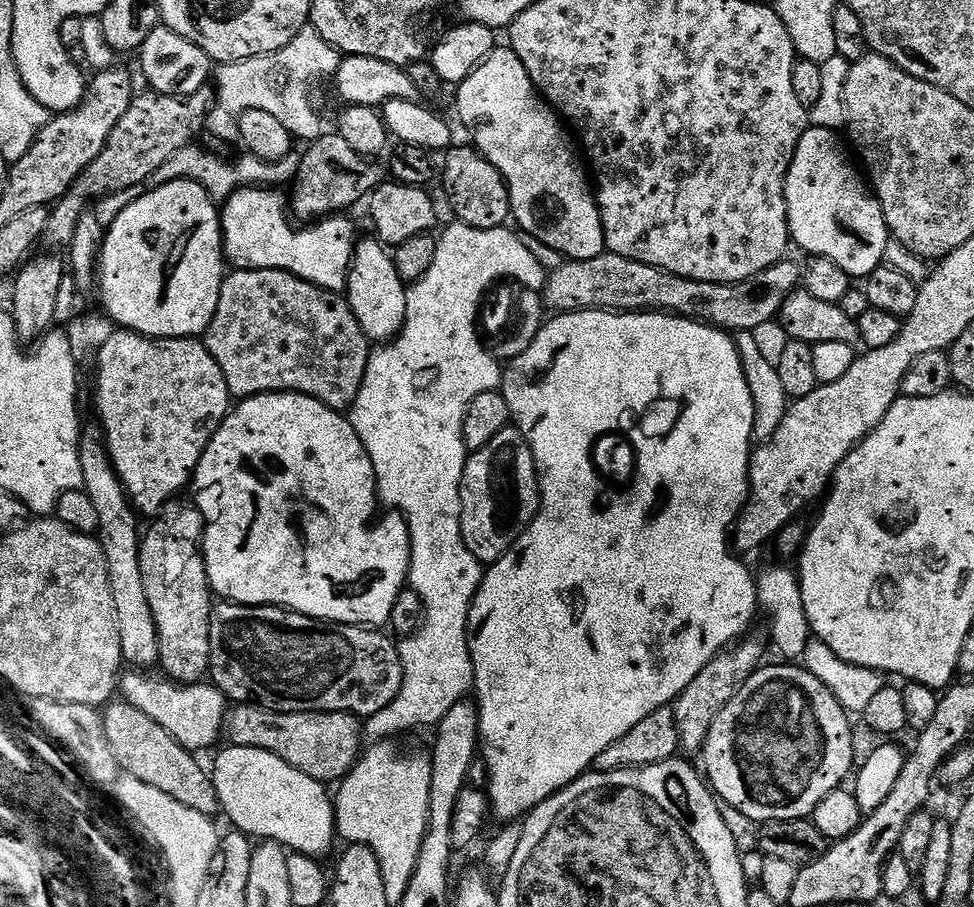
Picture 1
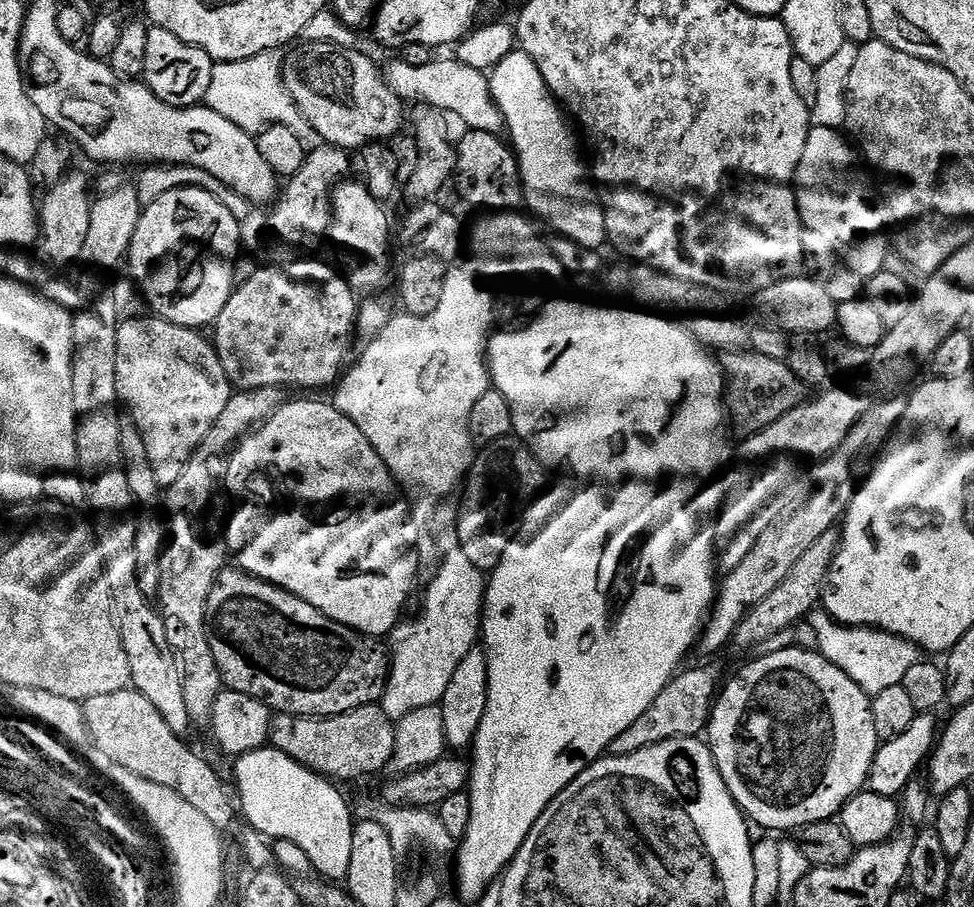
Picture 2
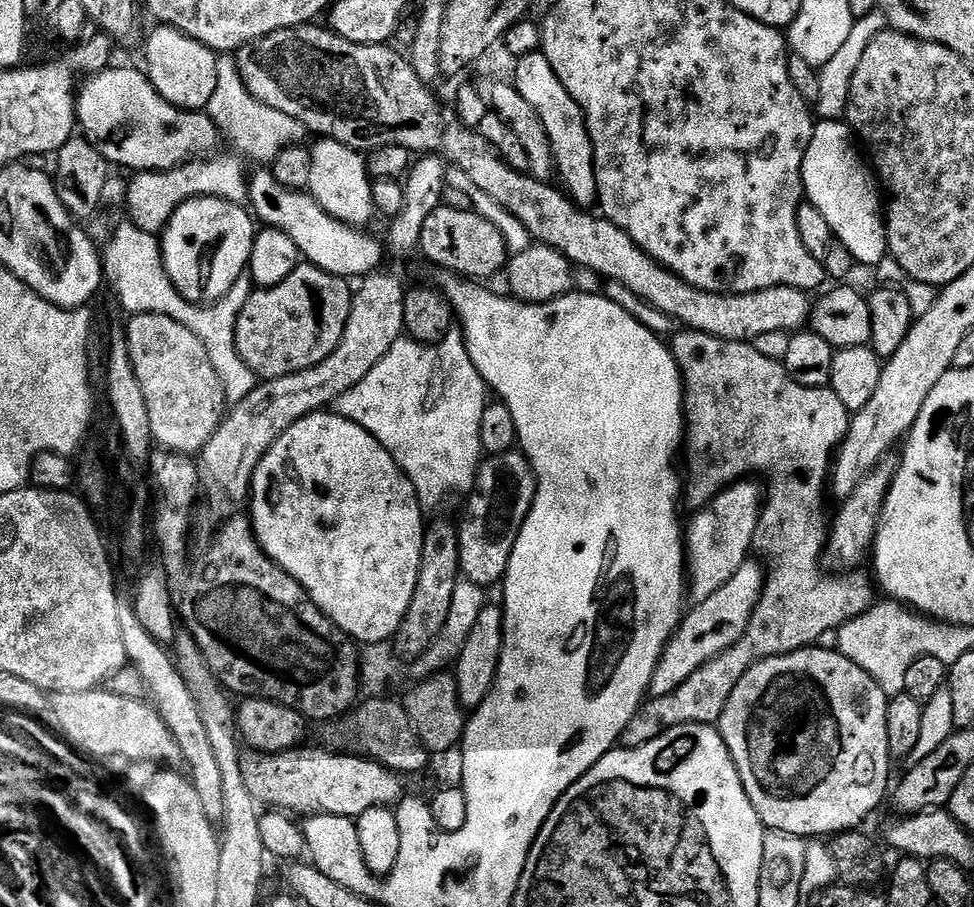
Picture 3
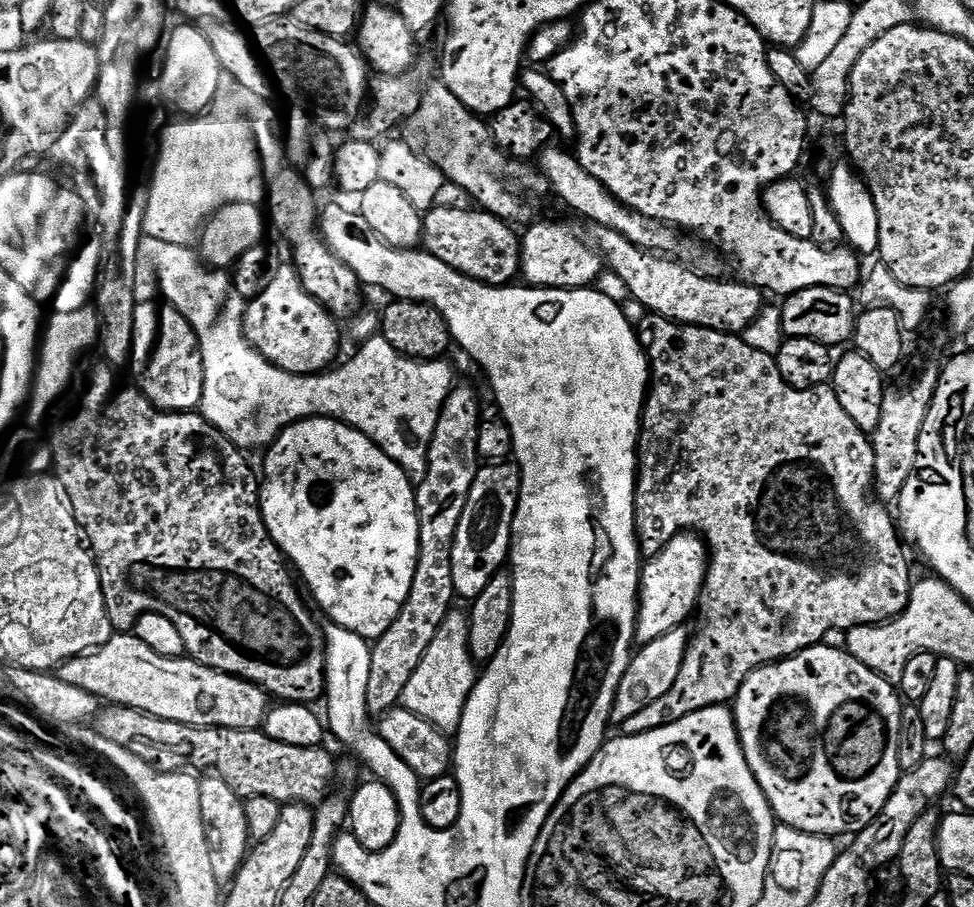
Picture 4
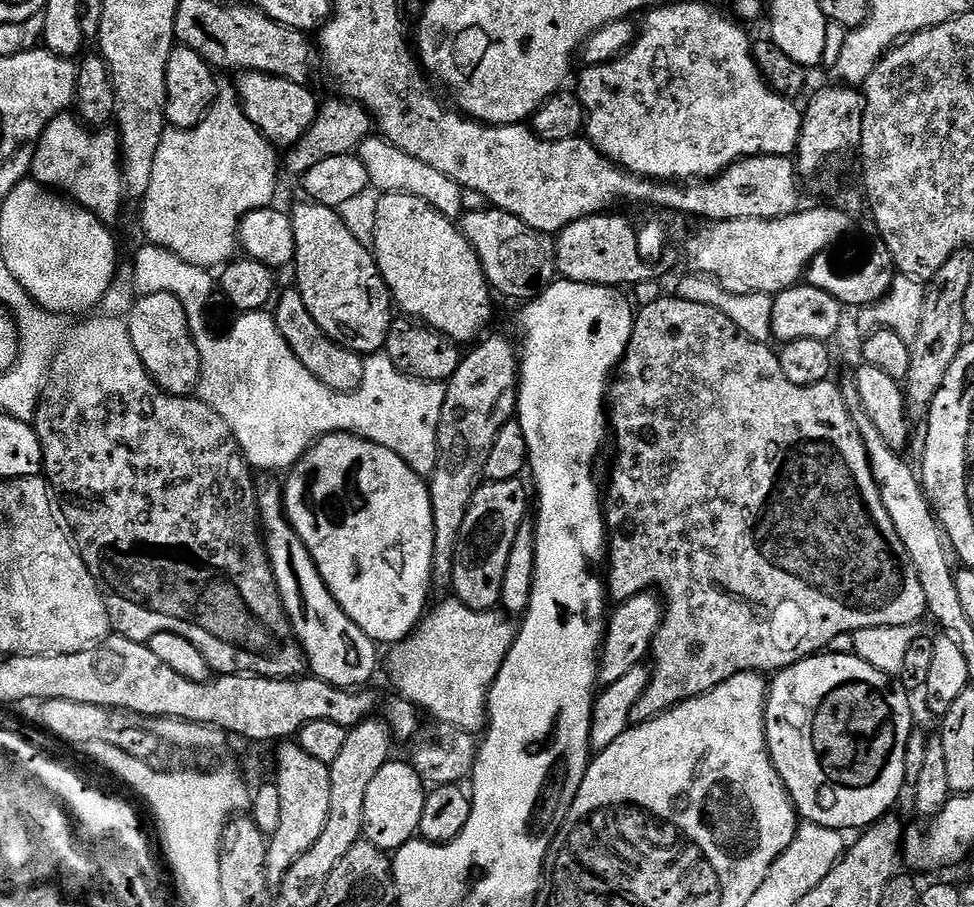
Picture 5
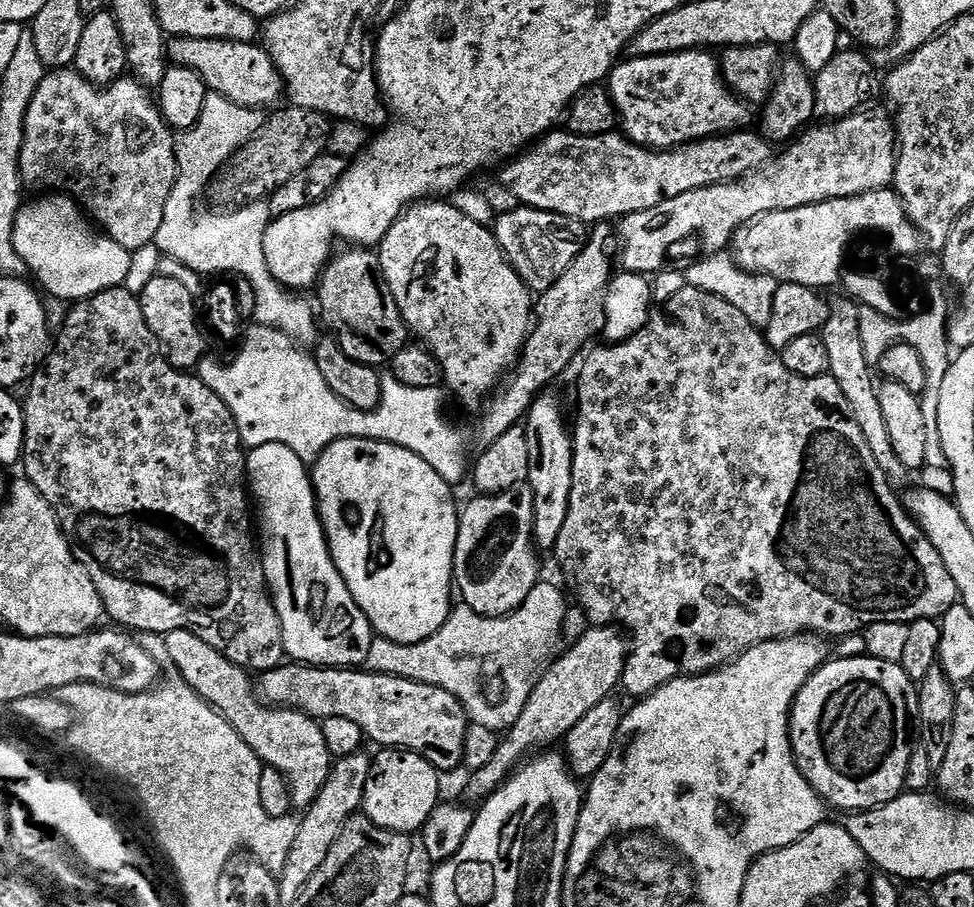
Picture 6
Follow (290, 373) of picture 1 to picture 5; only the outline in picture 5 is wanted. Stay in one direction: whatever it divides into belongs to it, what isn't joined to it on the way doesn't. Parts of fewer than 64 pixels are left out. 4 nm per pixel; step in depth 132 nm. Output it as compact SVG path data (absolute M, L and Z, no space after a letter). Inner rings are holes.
M295 290L283 292L279 293L278 299L275 301L274 319L282 338L286 338L290 350L294 350L298 362L302 362L302 366L306 366L306 370L310 370L310 374L314 374L314 378L318 378L336 392L356 391L364 377L365 357L359 352L352 352L348 348L344 348L337 340L331 340L318 326L318 322L314 322L310 310L306 310L306 302L302 302L299 292Z

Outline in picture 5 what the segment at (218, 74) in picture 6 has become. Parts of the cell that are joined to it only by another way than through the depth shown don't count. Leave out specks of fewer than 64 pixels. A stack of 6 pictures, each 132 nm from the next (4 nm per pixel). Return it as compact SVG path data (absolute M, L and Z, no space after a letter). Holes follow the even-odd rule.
M241 72L235 78L237 80L234 91L246 118L250 118L250 122L254 122L257 130L273 145L295 146L307 134L309 126L316 121L318 99L311 92L311 87L265 72Z

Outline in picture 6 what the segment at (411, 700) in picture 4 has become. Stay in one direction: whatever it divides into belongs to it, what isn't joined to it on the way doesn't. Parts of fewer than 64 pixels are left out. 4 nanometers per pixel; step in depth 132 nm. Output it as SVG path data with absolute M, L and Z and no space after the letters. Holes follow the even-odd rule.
M537 582L526 602L511 616L480 616L473 608L456 606L449 611L444 625L422 642L395 644L383 638L377 639L368 656L367 667L387 676L401 676L446 690L460 700L471 723L486 726L486 730L497 734L507 733L512 724L518 722L518 714L522 714L526 706L538 673L545 661L553 655L552 647L559 642L560 631L564 628L564 596L554 585L544 583Z

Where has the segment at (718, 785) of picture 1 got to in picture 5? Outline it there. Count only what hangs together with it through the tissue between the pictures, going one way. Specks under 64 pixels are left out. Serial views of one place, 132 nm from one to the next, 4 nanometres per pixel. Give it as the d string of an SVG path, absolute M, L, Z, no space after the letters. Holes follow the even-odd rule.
M845 651L846 653L831 652L807 655L804 660L799 660L797 664L792 664L788 668L780 669L771 677L768 685L768 701L764 704L764 729L768 739L768 753L772 759L772 765L776 768L776 773L782 778L788 796L791 797L792 803L796 806L797 813L807 823L841 830L849 830L848 828L863 830L869 828L877 820L881 820L882 817L889 815L895 809L892 807L895 806L900 791L906 788L904 778L906 774L906 750L914 729L912 704L908 701L910 692L909 689L894 682L893 677L887 676L886 673L874 666L870 666L862 658L849 654L847 651Z

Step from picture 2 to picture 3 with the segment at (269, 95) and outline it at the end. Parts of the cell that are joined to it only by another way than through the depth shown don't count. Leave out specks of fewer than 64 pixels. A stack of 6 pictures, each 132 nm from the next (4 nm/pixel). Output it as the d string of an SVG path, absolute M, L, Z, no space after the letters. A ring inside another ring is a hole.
M219 55L216 65L218 66L218 83L206 111L227 144L229 142L242 155L257 160L260 163L257 165L268 166L284 148L305 143L306 130L302 126L302 122L290 118L290 114L282 114L282 110L274 110L270 106L258 102L258 98L254 98L254 94L250 94L246 90L233 55Z

